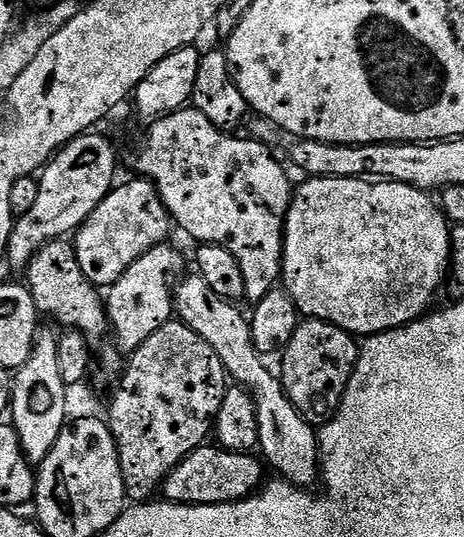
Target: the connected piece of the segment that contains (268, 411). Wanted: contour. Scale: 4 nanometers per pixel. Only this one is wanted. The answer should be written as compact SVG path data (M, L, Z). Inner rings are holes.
M188 276L177 285L174 293L177 319L200 334L200 338L204 338L204 342L216 350L220 362L226 368L227 377L250 393L256 406L257 451L261 459L269 467L271 464L278 471L275 473L289 484L295 484L297 488L313 489L313 484L317 485L320 480L320 445L315 425L304 419L296 406L292 406L288 394L282 389L281 379L275 373L273 376L269 366L262 361L265 360L263 353L256 350L249 319L244 312L242 316L239 305L215 294L212 286L208 286L202 276Z

